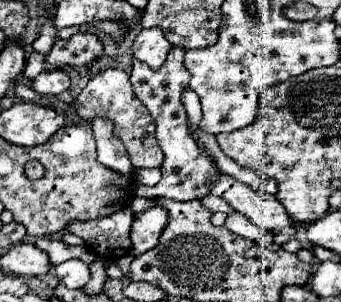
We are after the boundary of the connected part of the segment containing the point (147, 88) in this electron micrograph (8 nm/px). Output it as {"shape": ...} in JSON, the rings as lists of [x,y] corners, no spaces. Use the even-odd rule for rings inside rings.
{"shape":[[[173,47],[167,55],[167,61],[159,71],[151,71],[147,63],[139,63],[139,59],[133,57],[133,69],[131,69],[131,85],[135,95],[141,99],[141,103],[149,109],[155,125],[157,125],[157,141],[165,153],[165,163],[161,167],[163,179],[151,187],[151,189],[141,189],[141,185],[133,185],[133,195],[137,197],[167,197],[167,199],[179,199],[179,201],[189,201],[189,199],[199,199],[209,193],[207,179],[211,179],[217,169],[211,163],[211,159],[201,157],[199,149],[189,133],[187,127],[187,113],[181,101],[183,91],[189,87],[189,71],[183,67],[183,57],[185,51],[179,47]]]}

